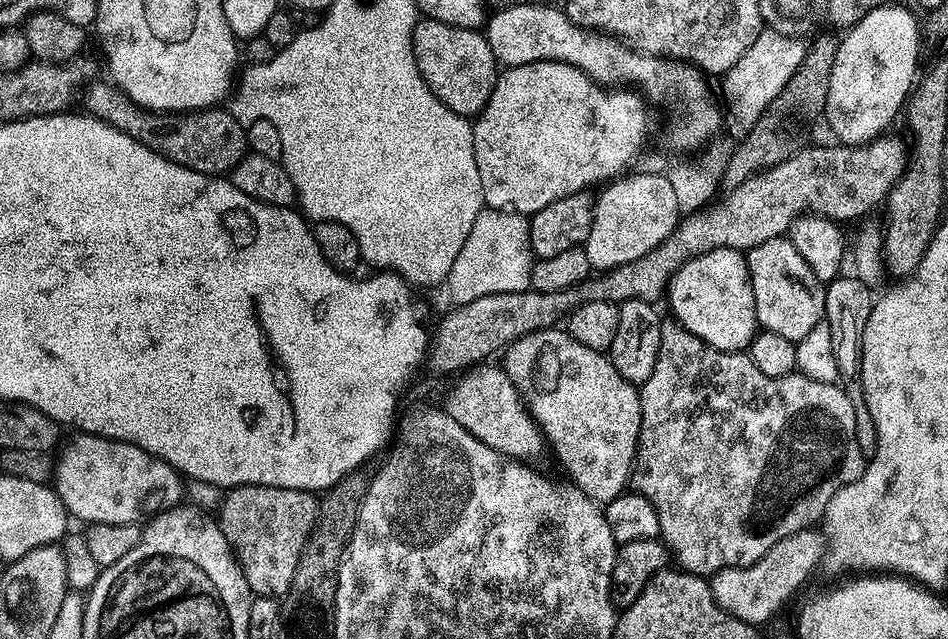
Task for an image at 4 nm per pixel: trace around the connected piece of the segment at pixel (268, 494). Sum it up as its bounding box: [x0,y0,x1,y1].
[218,484,320,598]

